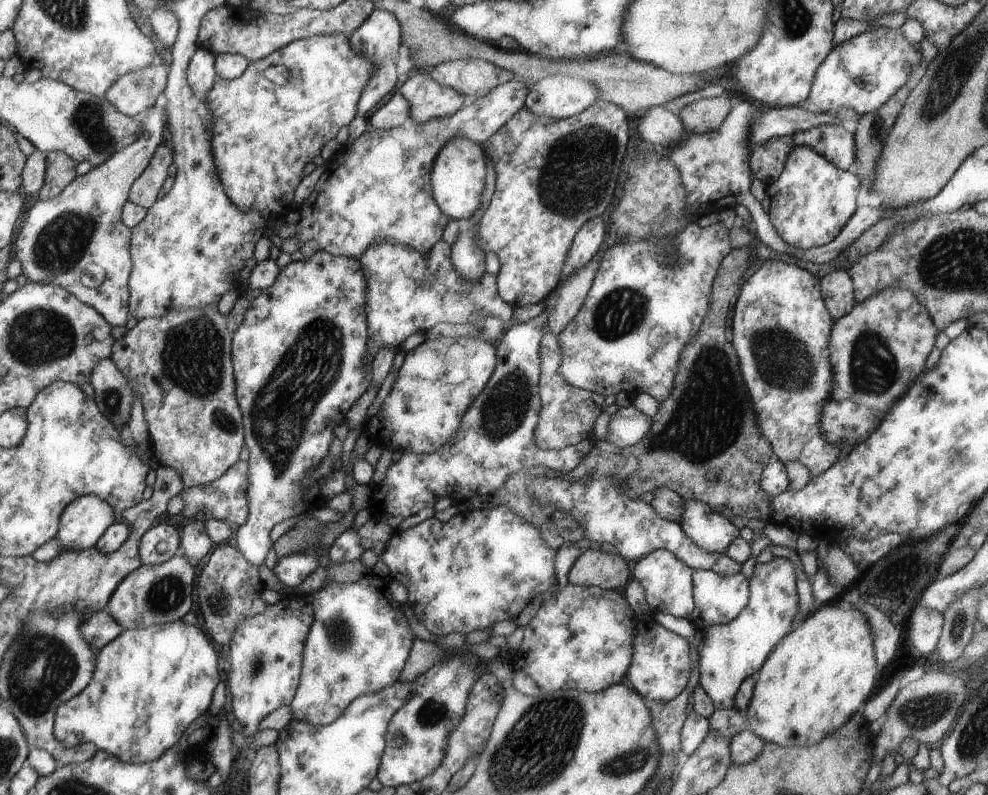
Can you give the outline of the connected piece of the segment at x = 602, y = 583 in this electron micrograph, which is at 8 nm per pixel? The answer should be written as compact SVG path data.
M588 549L569 570L568 580L581 587L598 587L613 591L625 590L630 578L628 564L620 553Z

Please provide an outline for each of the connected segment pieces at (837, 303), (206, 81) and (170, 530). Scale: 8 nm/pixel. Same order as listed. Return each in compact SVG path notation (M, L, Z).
M844 269L826 273L821 280L821 292L824 294L826 308L834 320L848 314L854 308L855 288L850 274Z
M198 48L193 58L190 59L187 80L192 90L200 98L206 96L218 80L215 62L215 54L202 48Z
M155 524L142 534L141 559L146 565L159 565L179 553L178 530L168 524Z

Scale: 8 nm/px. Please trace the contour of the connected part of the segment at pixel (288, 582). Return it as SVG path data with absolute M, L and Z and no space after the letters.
M292 553L279 558L272 572L284 586L296 588L305 578L308 578L319 564L316 557L310 553Z

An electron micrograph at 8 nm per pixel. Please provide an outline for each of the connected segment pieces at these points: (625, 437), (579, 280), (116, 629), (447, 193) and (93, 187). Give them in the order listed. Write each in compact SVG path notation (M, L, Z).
M632 405L620 407L611 416L609 430L605 438L610 444L617 445L618 448L631 447L640 442L650 432L653 426L653 419L640 412Z
M598 252L586 266L578 269L578 272L575 272L572 276L569 276L569 279L562 283L563 286L558 289L558 292L554 292L554 296L550 296L550 300L546 302L546 309L550 311L549 331L558 338L559 334L565 331L565 328L576 318L578 312L584 306L585 299L588 298L586 294L589 294L588 290L590 290L590 286L593 286L592 280L596 278L596 270L599 270L596 260L600 258L600 255L604 256L604 252L601 253Z
M98 611L88 616L81 630L85 640L98 651L111 640L116 639L124 629L113 616L104 611Z
M456 135L446 143L438 154L431 170L433 196L440 205L442 212L454 220L469 219L481 207L482 195L486 178L486 156L482 154L482 146L466 138Z
M164 102L141 121L141 134L136 142L114 153L105 163L77 176L60 195L47 201L37 201L24 220L16 238L15 259L21 264L21 274L33 283L65 288L78 300L97 309L110 324L125 326L128 320L128 276L130 276L130 228L121 219L122 207L129 200L133 184L152 162L156 150L168 140L168 116Z

